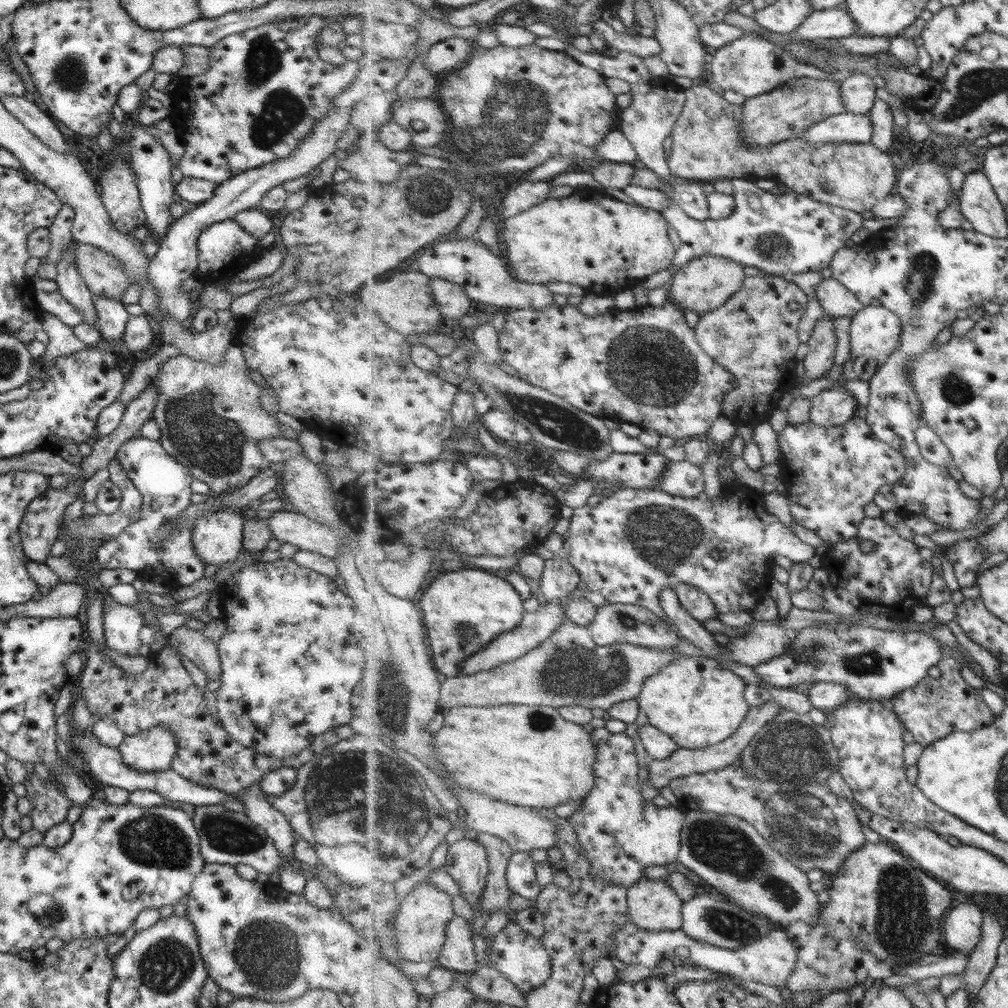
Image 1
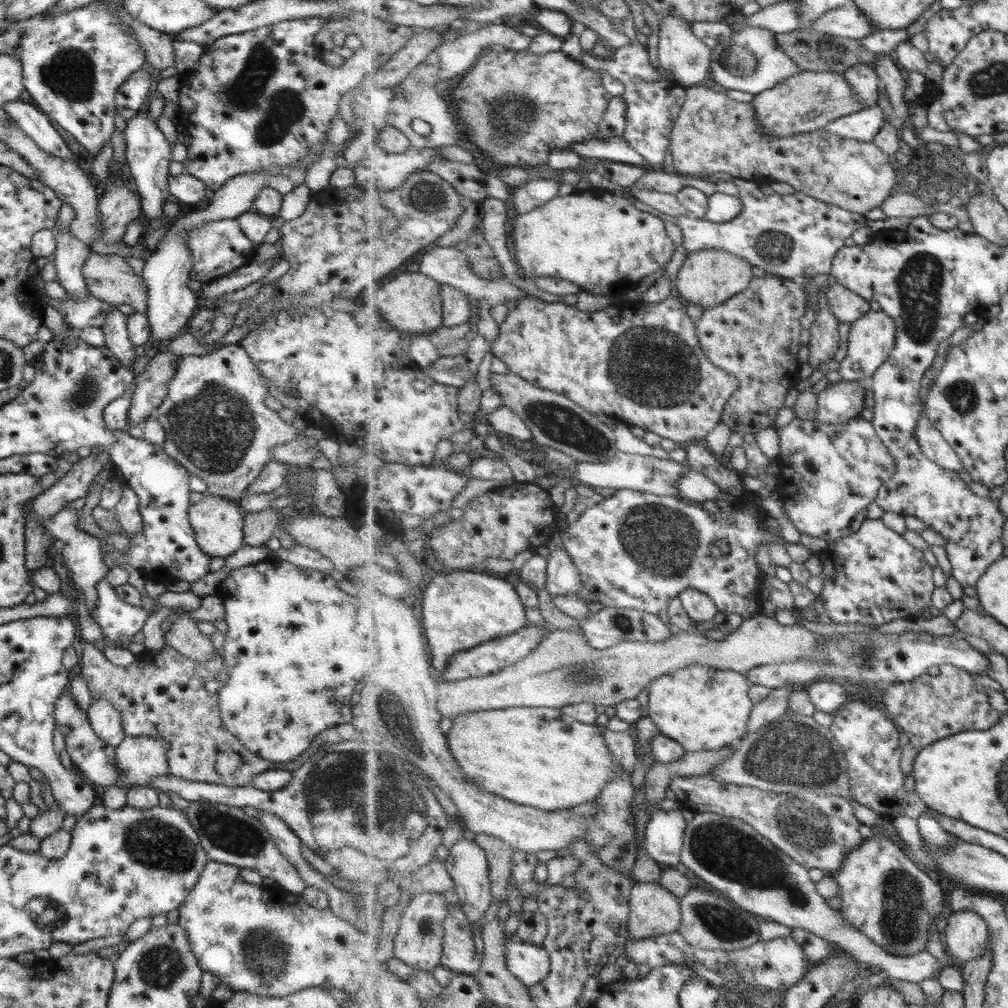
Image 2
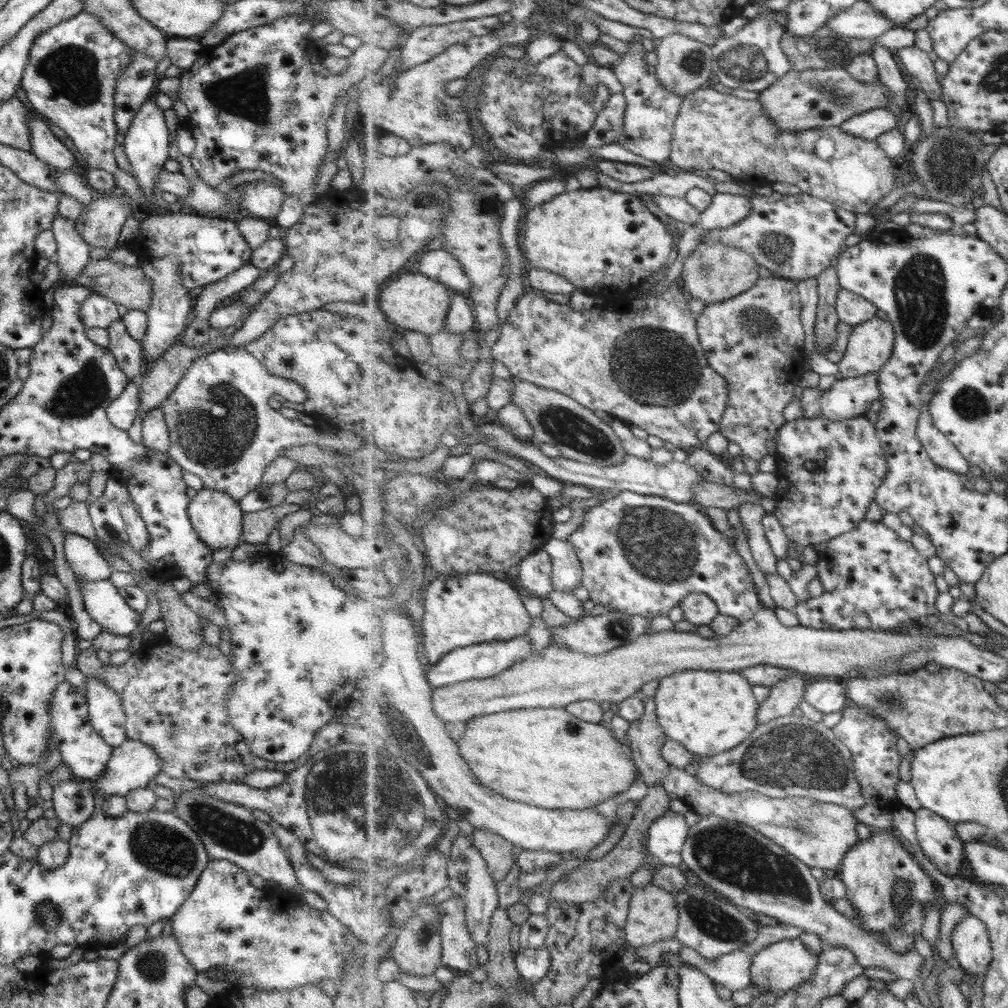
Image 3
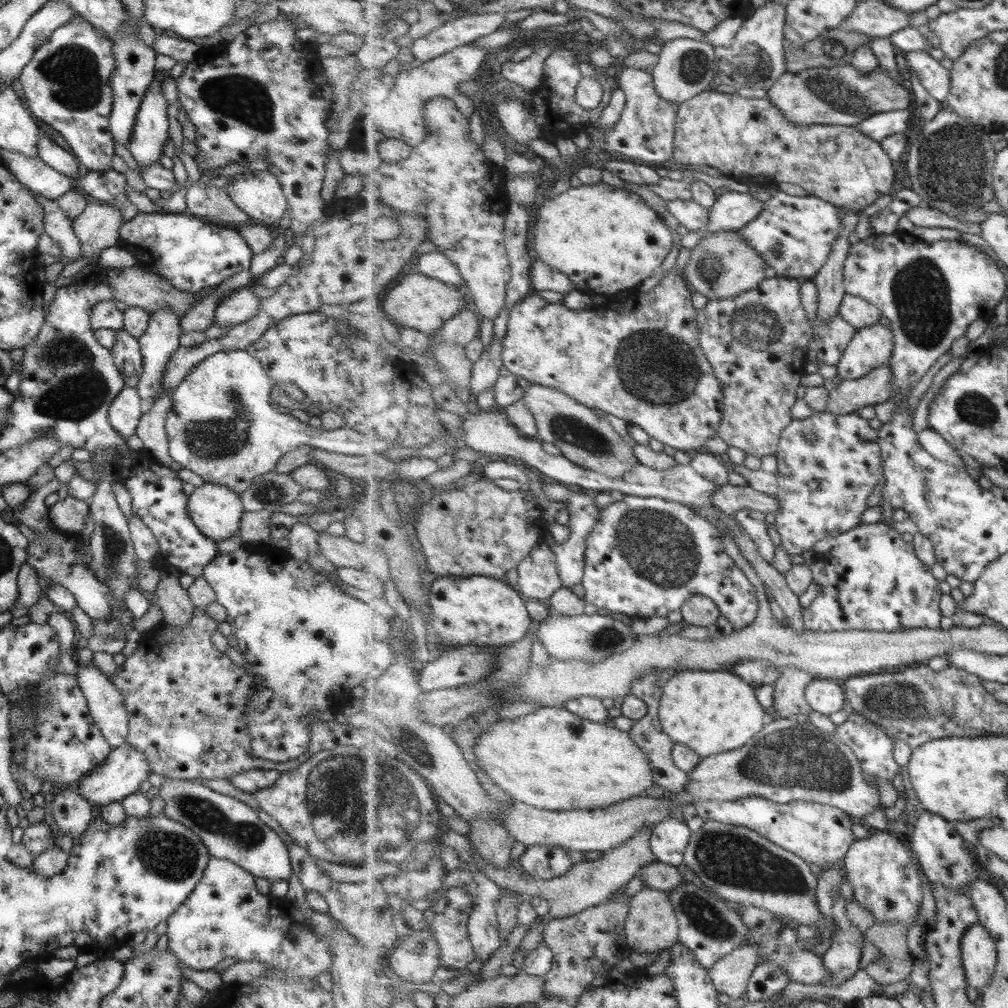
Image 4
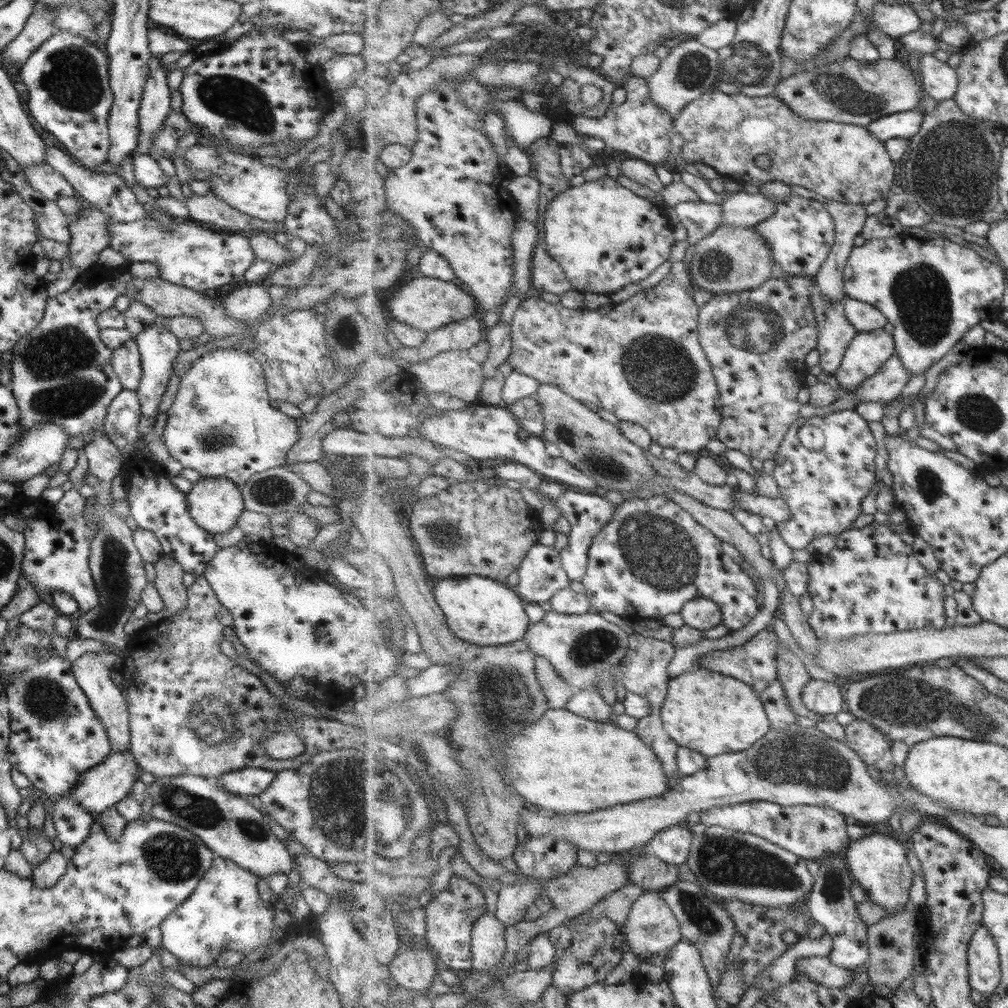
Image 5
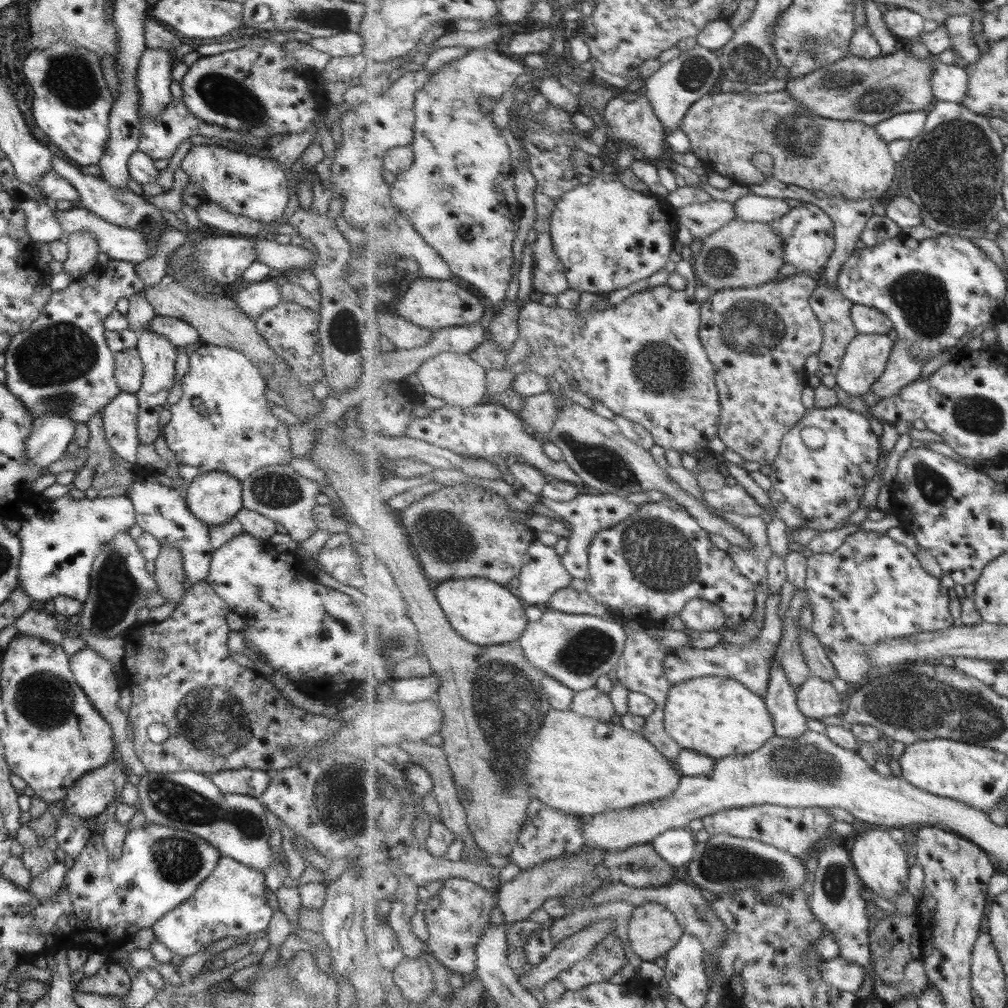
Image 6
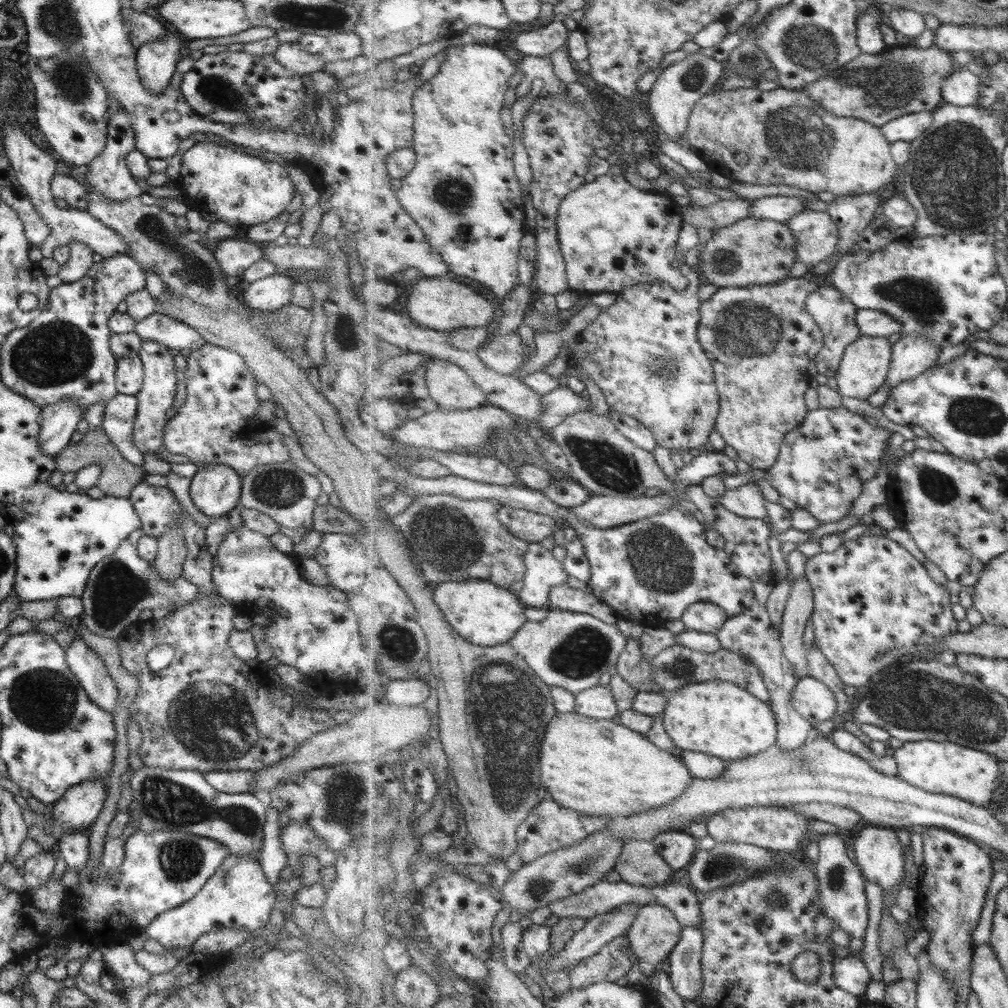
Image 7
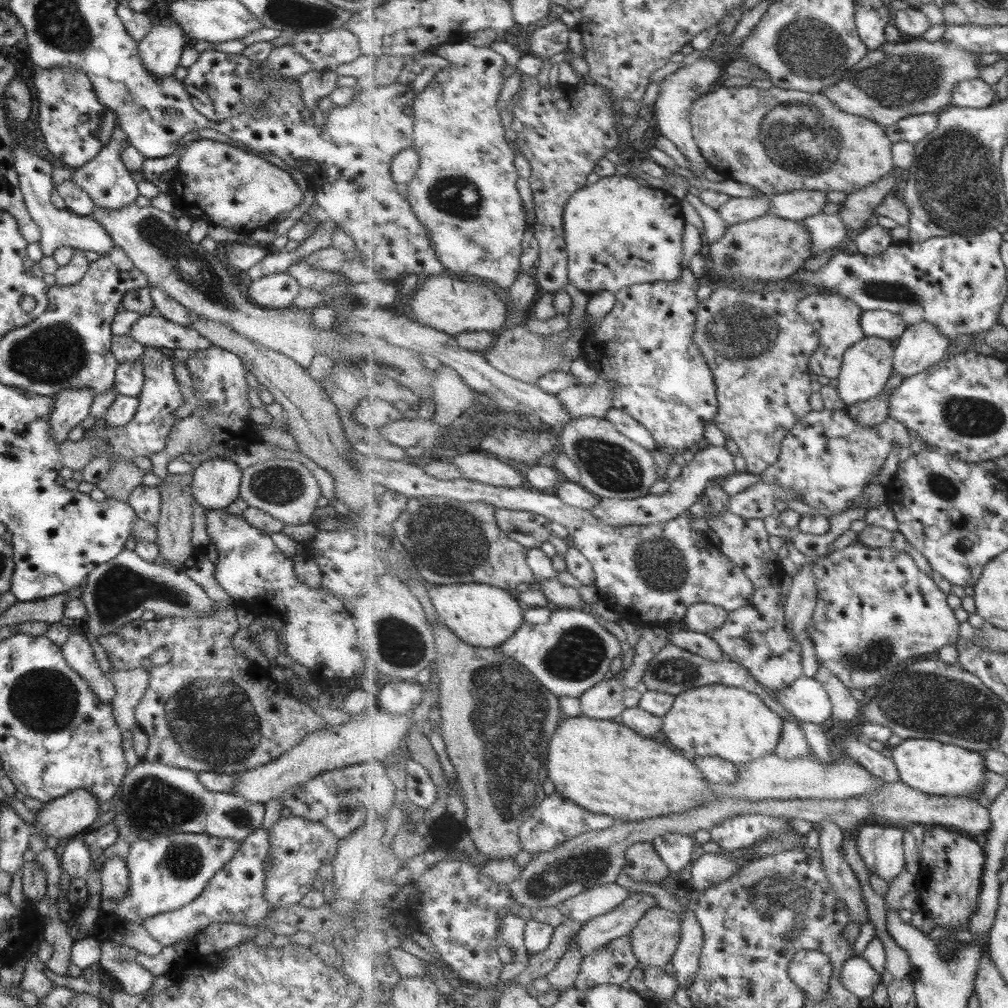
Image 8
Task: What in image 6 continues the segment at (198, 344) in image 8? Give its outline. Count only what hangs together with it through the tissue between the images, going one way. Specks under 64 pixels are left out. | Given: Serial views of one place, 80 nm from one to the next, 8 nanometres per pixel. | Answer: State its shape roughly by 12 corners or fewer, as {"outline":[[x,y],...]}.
{"outline":[[155,315],[145,329],[177,348],[195,344],[196,330]]}

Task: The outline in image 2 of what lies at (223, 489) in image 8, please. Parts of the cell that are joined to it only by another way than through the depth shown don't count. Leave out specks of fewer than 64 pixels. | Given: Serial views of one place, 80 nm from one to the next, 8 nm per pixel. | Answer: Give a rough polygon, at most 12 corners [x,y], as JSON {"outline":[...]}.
{"outline":[[207,492],[188,508],[195,544],[226,559],[242,546],[238,503]]}

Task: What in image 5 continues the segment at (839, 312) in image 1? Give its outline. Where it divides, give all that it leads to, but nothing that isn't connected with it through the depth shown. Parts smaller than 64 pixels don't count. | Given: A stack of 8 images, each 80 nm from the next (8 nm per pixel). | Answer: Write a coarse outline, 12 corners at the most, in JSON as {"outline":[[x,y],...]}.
{"outline":[[847,296],[845,316],[858,333],[885,328],[876,306]]}

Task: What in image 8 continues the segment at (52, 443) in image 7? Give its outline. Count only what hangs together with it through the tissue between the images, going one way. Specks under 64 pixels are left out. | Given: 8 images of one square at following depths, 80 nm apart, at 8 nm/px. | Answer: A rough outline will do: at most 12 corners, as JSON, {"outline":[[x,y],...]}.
{"outline":[[89,389],[59,391],[48,421],[59,444],[89,415],[94,394]]}

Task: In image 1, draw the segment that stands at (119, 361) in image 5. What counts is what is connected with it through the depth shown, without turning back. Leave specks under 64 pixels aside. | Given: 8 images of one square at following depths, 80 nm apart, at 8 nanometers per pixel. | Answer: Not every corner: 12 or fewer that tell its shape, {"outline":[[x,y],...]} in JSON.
{"outline":[[95,296],[95,328],[114,354],[123,352],[129,315],[117,300]]}

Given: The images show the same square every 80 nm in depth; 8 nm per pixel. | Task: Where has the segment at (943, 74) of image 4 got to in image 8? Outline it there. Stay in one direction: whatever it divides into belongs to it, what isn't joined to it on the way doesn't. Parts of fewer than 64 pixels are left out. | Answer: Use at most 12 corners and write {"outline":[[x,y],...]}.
{"outline":[[979,78],[953,90],[953,105],[983,109],[997,101],[994,86]]}

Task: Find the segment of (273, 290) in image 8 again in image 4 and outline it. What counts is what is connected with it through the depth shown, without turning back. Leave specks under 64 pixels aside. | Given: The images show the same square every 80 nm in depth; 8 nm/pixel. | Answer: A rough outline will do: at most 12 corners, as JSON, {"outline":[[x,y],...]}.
{"outline":[[253,285],[213,307],[213,325],[232,327],[253,318],[262,298]]}

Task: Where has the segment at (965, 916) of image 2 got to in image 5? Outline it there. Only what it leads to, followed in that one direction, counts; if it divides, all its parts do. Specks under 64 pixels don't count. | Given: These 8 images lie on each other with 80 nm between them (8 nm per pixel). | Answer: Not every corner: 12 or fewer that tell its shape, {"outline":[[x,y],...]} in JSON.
{"outline":[[985,925],[973,935],[972,988],[985,1003],[1000,988],[1000,951]]}

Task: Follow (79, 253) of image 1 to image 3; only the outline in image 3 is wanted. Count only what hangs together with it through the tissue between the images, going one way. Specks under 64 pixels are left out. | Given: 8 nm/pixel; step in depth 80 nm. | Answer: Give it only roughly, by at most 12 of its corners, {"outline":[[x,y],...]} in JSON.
{"outline":[[89,261],[74,284],[145,312],[152,282],[139,266]]}

